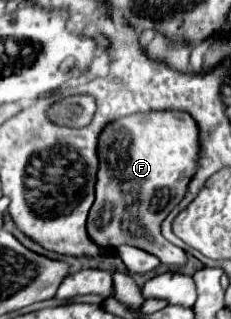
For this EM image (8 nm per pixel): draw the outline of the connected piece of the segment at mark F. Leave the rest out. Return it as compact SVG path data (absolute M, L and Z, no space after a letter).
M187 111L121 117L101 131L97 157L97 197L87 219L89 237L105 249L125 243L157 255L163 265L183 265L187 259L185 251L161 235L161 223L181 203L191 177L197 173L201 159L201 129L197 121Z

